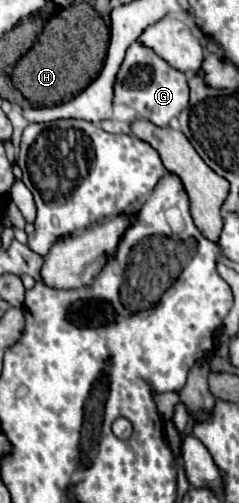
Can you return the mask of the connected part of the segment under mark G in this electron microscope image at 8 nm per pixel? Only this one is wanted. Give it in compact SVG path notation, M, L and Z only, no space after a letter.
M137 42L127 48L125 60L115 78L113 104L127 104L155 126L167 126L169 120L175 118L187 106L187 98L189 98L189 86L183 72L167 66L167 62L155 58L151 50L139 46Z

